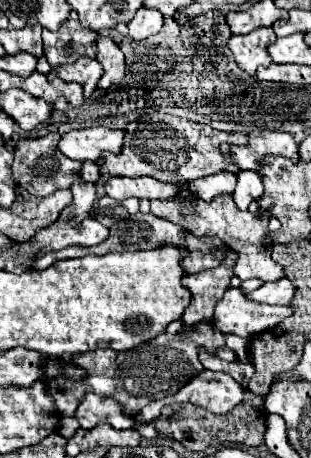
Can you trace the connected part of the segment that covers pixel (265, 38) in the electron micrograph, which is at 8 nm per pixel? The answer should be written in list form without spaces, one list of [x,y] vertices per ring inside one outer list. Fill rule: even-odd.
[[[258,28],[246,36],[232,36],[228,46],[238,62],[238,66],[248,72],[256,74],[260,66],[270,66],[270,54],[268,54],[268,44],[276,40],[276,34],[272,28]]]

